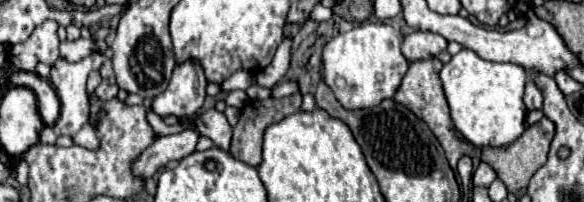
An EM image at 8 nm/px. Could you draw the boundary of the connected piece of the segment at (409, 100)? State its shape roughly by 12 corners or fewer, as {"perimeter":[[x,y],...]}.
{"perimeter":[[437,58],[411,62],[393,100],[433,130],[455,170],[479,156],[449,116]]}

